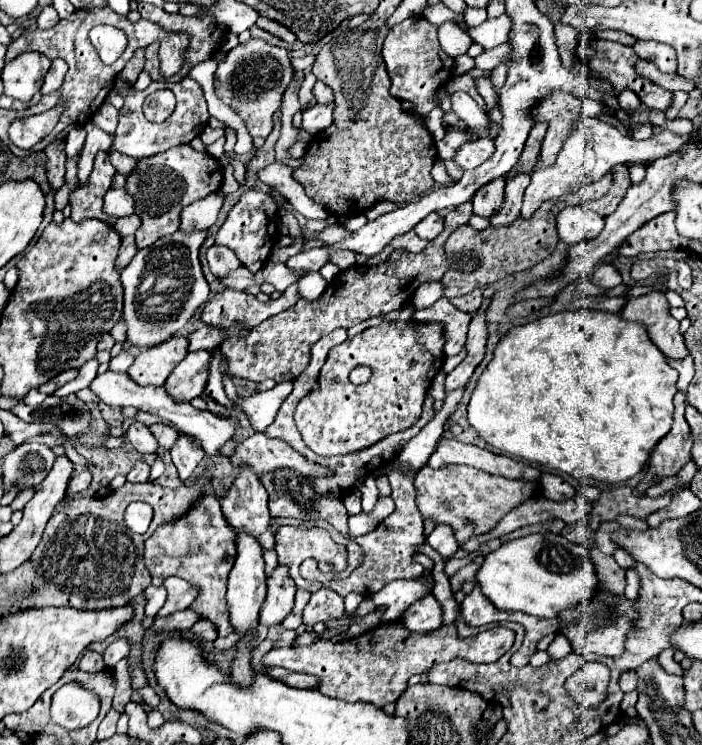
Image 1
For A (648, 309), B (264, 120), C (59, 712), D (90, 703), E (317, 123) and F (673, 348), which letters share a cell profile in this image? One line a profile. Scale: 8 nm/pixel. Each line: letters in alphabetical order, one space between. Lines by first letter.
A F
B
C D
E

